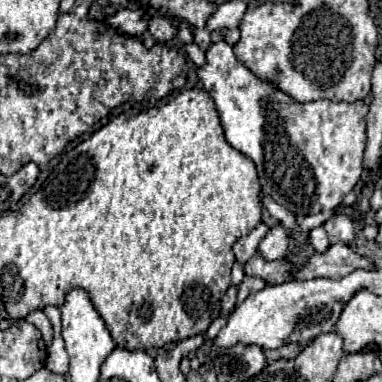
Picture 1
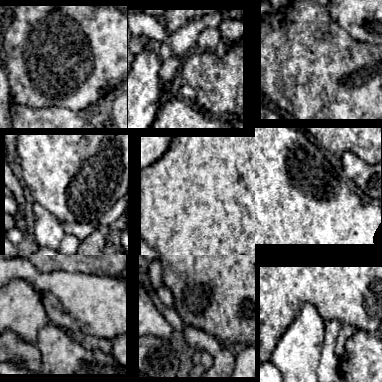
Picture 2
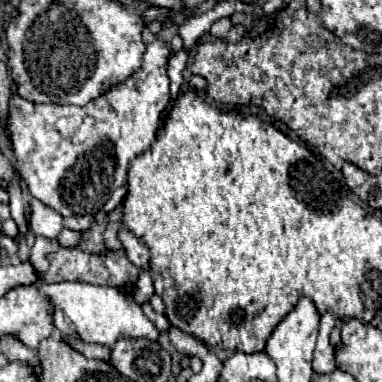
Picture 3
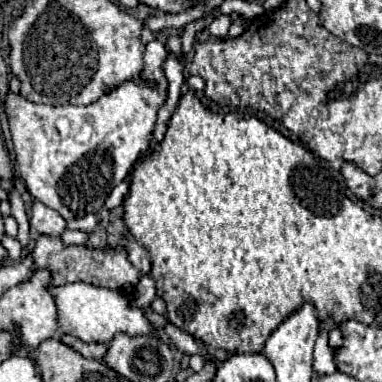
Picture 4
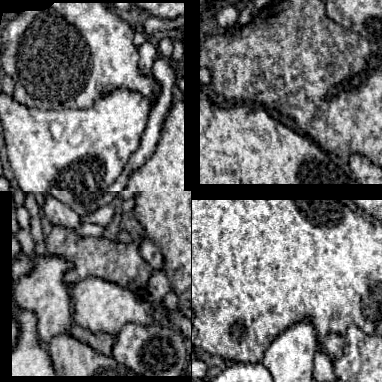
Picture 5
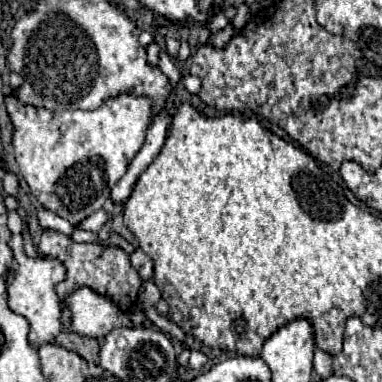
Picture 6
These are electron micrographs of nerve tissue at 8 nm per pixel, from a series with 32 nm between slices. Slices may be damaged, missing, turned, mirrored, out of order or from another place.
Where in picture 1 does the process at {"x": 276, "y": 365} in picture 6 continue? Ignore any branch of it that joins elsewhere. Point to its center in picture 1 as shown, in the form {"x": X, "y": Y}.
{"x": 87, "y": 341}

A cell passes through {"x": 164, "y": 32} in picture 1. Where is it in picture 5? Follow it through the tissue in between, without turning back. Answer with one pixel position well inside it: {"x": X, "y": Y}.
{"x": 228, "y": 17}

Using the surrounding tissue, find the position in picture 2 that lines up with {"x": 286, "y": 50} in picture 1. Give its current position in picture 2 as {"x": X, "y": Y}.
{"x": 94, "y": 56}

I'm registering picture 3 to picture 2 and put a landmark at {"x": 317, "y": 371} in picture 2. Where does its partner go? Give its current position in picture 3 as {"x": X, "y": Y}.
{"x": 312, "y": 359}

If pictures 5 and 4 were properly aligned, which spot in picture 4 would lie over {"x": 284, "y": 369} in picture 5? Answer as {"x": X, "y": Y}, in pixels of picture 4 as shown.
{"x": 284, "y": 361}

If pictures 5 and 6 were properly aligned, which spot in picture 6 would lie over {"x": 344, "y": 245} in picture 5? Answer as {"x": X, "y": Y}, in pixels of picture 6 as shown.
{"x": 344, "y": 237}

